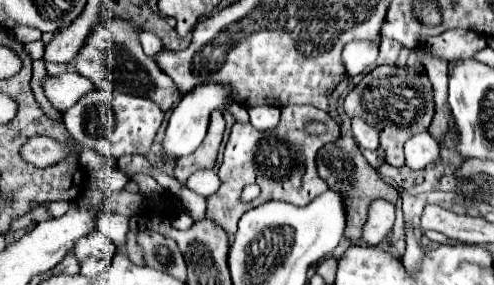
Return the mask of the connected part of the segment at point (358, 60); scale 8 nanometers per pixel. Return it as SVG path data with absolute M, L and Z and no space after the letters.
M351 41L343 47L343 67L349 77L357 77L363 73L369 65L373 65L377 57L375 43L371 41Z

